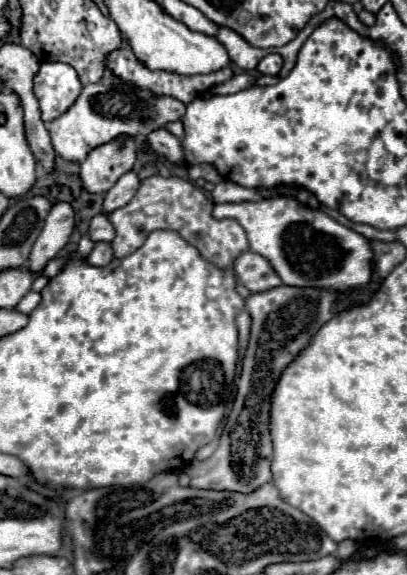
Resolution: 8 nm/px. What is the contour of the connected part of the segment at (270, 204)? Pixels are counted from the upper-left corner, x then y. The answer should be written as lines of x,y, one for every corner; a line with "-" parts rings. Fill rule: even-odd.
279,196
259,202
215,204
213,216
237,220
247,232
249,248
265,256
281,280
289,286
341,288
341,292
345,292
349,288
369,284
369,248
365,248
369,240
335,222
323,210
311,210
293,198
-
341,264
347,264
347,272
339,272

